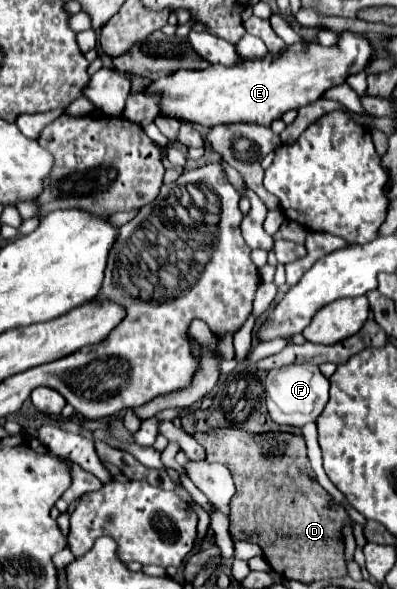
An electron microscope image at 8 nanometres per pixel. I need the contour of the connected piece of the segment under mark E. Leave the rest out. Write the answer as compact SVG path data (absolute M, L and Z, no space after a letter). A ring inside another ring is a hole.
M343 31L339 33L339 39L333 47L323 47L321 43L293 43L281 49L279 53L269 51L265 57L253 57L243 59L243 63L237 63L233 67L223 65L211 65L203 71L187 71L181 69L169 77L163 77L147 87L151 93L161 93L161 113L163 115L175 115L175 119L185 119L191 123L199 123L203 127L215 127L225 123L259 123L263 127L269 127L273 119L279 119L289 109L301 109L313 101L317 101L327 89L345 83L349 75L357 75L365 71L365 67L375 59L375 47L371 41L359 33Z

